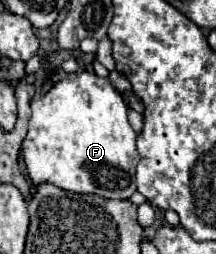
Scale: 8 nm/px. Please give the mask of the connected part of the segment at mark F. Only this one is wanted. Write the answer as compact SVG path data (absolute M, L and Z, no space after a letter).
M93 71L57 73L37 87L31 97L31 119L27 137L23 139L23 161L35 185L53 183L75 193L95 193L105 199L129 199L137 191L135 165L139 163L139 153L135 139L137 135L127 121L127 107L121 95L111 87L109 79L97 77Z

